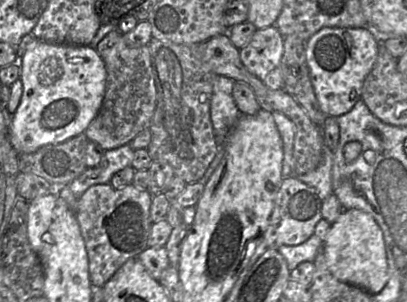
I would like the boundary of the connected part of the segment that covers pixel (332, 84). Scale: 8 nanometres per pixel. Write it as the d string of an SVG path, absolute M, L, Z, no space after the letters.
M324 27L307 40L306 60L311 83L327 116L346 114L362 98L362 88L374 67L379 46L379 35L370 27Z

